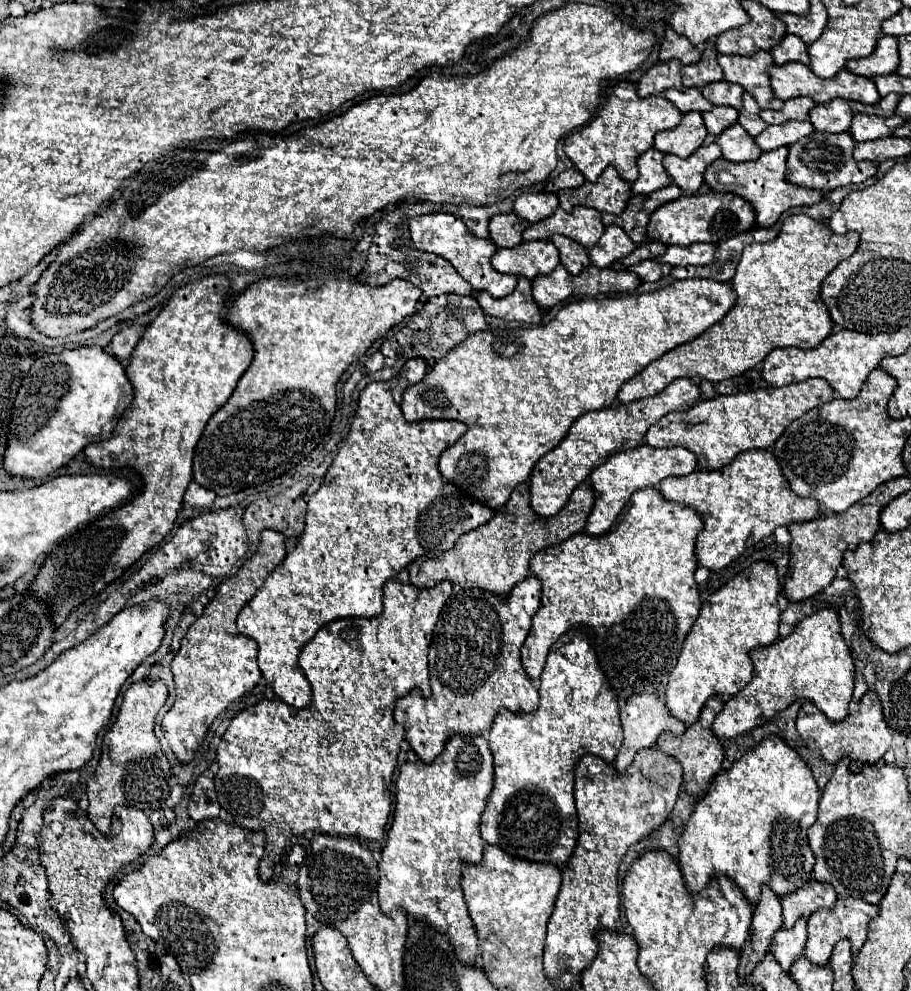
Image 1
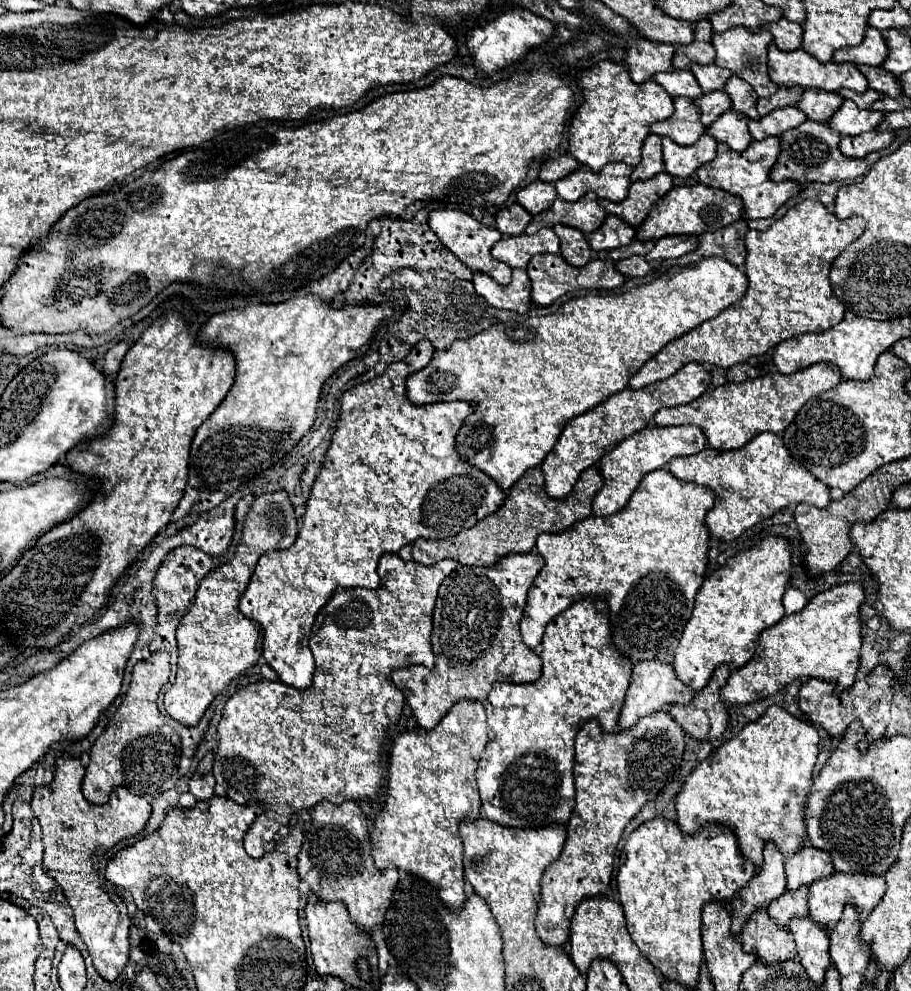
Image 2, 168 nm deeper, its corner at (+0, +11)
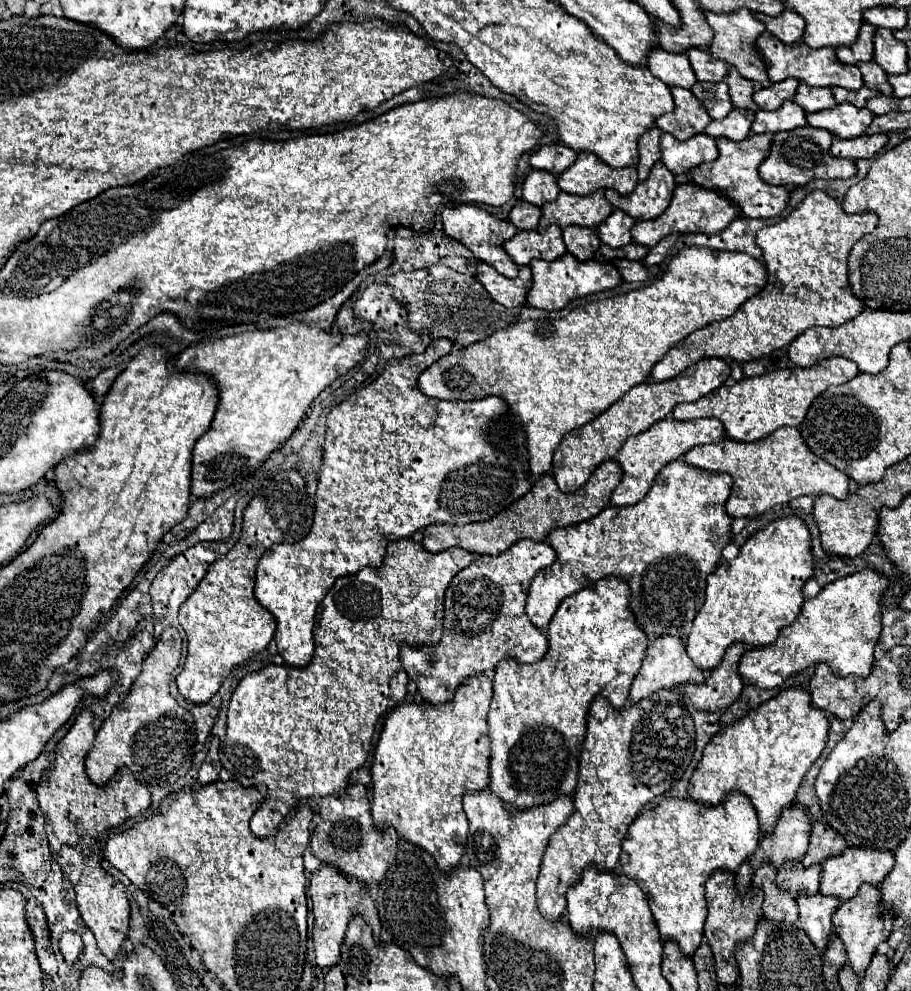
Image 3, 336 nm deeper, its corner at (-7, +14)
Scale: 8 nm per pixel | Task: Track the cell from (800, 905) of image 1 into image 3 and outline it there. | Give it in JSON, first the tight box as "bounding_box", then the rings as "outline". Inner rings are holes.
{"bounding_box":[802,822,846,866],"outline":[[[816,822],[812,824],[812,830],[810,830],[810,846],[808,846],[808,852],[804,854],[802,866],[824,864],[824,860],[842,854],[842,850],[846,850],[844,838],[838,832],[834,832],[830,826]]]}

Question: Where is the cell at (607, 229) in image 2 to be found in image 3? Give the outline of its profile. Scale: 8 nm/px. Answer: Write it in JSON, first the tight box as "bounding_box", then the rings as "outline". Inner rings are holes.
{"bounding_box":[598,210,636,248],"outline":[[[614,210],[600,226],[598,226],[598,236],[604,244],[608,244],[610,248],[622,248],[628,246],[632,242],[632,226],[636,224],[636,220],[632,216],[628,216],[622,210]]]}

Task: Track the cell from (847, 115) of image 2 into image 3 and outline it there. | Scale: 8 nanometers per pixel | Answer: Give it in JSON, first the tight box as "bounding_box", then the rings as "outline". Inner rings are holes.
{"bounding_box":[806,104,874,138],"outline":[[[838,104],[836,108],[806,114],[808,124],[816,128],[824,128],[838,138],[858,138],[866,132],[874,114],[868,108],[856,108],[854,104]]]}

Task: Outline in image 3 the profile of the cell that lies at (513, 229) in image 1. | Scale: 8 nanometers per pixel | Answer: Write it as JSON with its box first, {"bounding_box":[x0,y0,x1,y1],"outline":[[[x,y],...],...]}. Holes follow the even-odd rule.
{"bounding_box":[510,200,540,230],"outline":[[[520,200],[512,210],[510,210],[510,222],[518,230],[536,230],[540,220],[540,208],[534,204],[528,204]]]}

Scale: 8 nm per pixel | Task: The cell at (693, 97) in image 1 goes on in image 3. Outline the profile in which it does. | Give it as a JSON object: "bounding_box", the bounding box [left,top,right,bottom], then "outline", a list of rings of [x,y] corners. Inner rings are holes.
{"bounding_box":[646,48,698,88],"outline":[[[658,48],[648,56],[646,62],[648,62],[646,66],[650,68],[650,72],[668,86],[692,88],[692,84],[698,82],[686,54],[672,54]]]}

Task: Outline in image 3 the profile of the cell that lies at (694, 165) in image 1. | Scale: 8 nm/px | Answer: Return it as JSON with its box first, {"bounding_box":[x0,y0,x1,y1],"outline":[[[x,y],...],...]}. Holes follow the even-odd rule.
{"bounding_box":[660,134,718,174],"outline":[[[664,134],[660,140],[662,162],[672,174],[682,174],[696,168],[702,162],[714,162],[718,158],[716,140],[708,134],[696,134],[686,142],[676,140],[672,134]]]}

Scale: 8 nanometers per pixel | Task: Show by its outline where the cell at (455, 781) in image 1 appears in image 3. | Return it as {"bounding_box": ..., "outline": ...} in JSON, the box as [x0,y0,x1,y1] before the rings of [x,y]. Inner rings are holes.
{"bounding_box":[372,676,492,872],"outline":[[[472,676],[456,690],[456,696],[440,706],[432,704],[402,704],[394,708],[384,724],[380,740],[376,744],[372,764],[372,820],[378,830],[394,826],[396,832],[410,844],[424,848],[432,854],[442,872],[450,872],[462,860],[468,820],[462,810],[462,796],[468,792],[484,790],[488,780],[488,724],[486,714],[492,700],[492,680],[486,676]]]}

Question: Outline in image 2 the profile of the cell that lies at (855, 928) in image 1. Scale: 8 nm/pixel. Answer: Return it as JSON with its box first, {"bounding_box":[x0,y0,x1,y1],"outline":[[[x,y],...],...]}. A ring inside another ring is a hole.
{"bounding_box":[809,871,885,929],"outline":[[[835,871],[831,877],[817,879],[809,885],[809,915],[821,927],[829,929],[831,925],[835,925],[841,919],[845,903],[855,903],[859,907],[859,913],[863,917],[867,917],[869,911],[873,911],[873,907],[881,901],[883,893],[885,893],[885,877],[883,875],[857,875],[857,873]]]}

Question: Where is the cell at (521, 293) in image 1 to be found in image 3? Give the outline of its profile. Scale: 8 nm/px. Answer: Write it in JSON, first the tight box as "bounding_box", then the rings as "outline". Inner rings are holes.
{"bounding_box":[476,262,532,308],"outline":[[[480,262],[476,278],[482,282],[482,286],[488,290],[488,294],[496,302],[504,304],[506,308],[522,308],[526,304],[526,294],[532,286],[530,266],[522,266],[520,274],[514,280],[510,280],[510,278],[498,274],[486,262]]]}

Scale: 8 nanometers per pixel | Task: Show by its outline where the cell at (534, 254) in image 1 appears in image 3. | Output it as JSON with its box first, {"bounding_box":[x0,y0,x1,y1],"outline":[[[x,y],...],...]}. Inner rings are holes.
{"bounding_box":[504,226,566,266],"outline":[[[550,226],[546,232],[518,232],[504,244],[504,250],[518,266],[526,266],[532,258],[554,260],[566,252],[566,244],[562,240],[562,230],[558,226]]]}

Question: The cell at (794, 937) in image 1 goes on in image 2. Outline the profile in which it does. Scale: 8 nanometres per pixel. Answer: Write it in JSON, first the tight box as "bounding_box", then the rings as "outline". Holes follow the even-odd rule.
{"bounding_box":[767,887,807,927],"outline":[[[807,887],[785,891],[781,897],[773,899],[773,903],[769,903],[767,911],[779,927],[787,927],[793,915],[807,915]]]}

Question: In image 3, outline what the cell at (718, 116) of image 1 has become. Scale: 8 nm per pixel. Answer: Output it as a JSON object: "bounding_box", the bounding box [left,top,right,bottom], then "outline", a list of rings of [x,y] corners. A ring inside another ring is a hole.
{"bounding_box":[692,82,732,120],"outline":[[[698,82],[692,88],[692,92],[702,102],[702,106],[708,110],[712,120],[722,120],[732,110],[732,100],[728,96],[726,82]]]}

